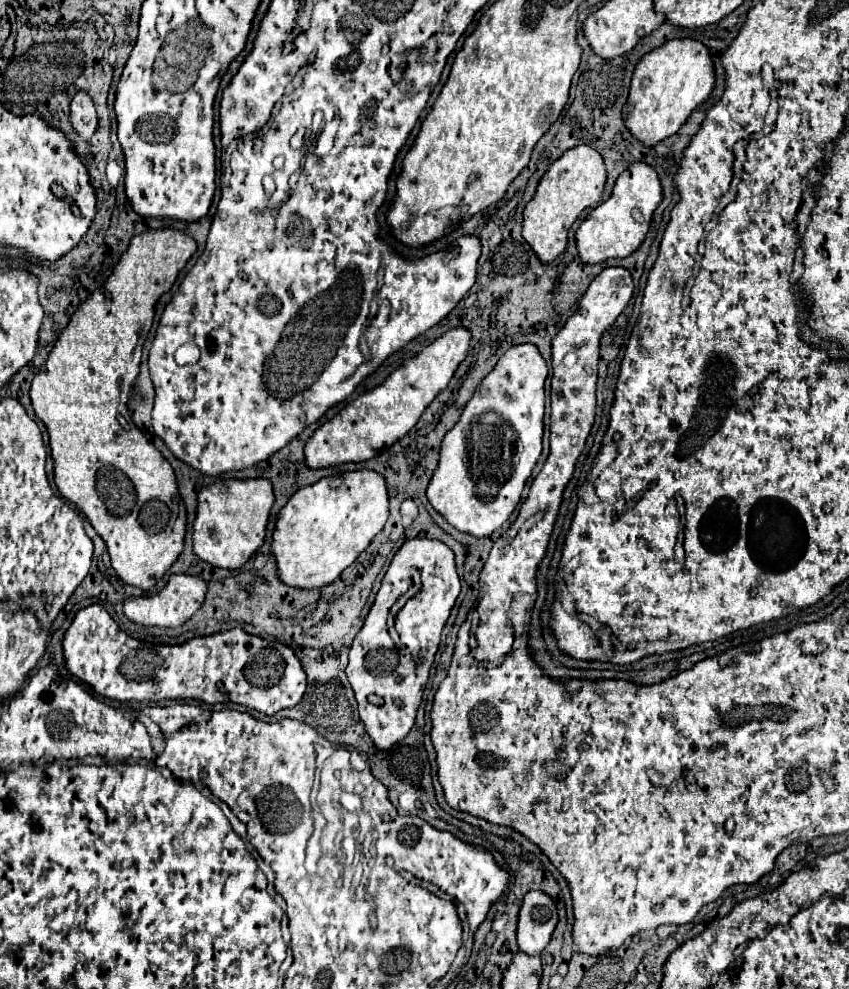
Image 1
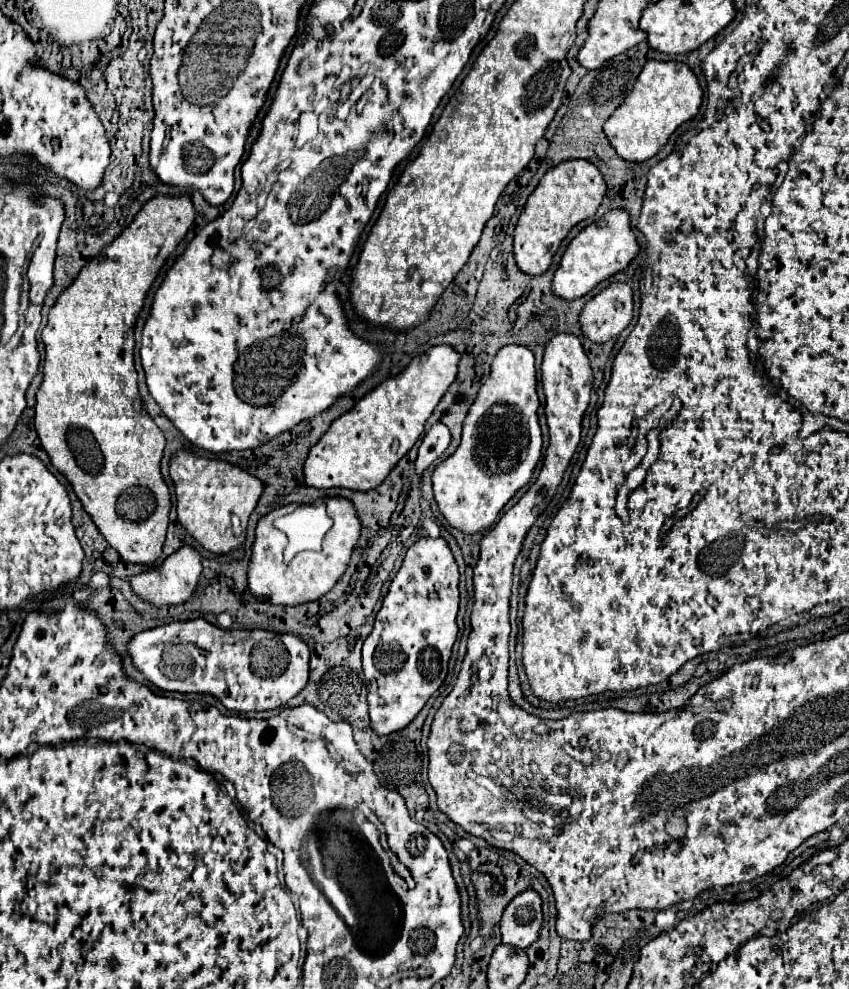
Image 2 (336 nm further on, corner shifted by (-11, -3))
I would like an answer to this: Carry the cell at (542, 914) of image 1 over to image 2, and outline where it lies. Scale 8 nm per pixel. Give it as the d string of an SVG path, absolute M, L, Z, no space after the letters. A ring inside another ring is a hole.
M536 891L516 895L504 909L500 919L502 943L516 949L526 949L538 939L542 925L542 901Z

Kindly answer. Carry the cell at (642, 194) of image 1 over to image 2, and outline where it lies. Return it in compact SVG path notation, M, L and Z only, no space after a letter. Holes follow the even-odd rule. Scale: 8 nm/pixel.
M614 209L610 213L606 213L602 219L598 219L596 223L584 227L566 247L560 267L554 273L552 279L552 293L560 299L572 301L578 299L586 293L590 293L600 281L616 275L618 271L622 271L624 267L628 267L628 263L638 255L638 243L636 237L630 229L630 217L626 211L622 209Z

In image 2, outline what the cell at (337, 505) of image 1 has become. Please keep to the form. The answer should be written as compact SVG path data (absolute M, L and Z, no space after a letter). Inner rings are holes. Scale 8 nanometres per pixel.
M332 497L332 501L328 501L328 517L332 517L332 529L325 535L322 551L320 551L324 559L296 559L296 563L292 565L284 563L287 537L272 525L272 521L280 517L280 513L282 513L282 507L270 511L258 521L256 541L252 545L252 557L248 565L248 591L252 593L252 597L256 599L260 597L272 605L300 605L300 603L316 601L322 595L326 595L342 577L350 561L352 547L358 541L360 521L354 511L354 505L348 499Z

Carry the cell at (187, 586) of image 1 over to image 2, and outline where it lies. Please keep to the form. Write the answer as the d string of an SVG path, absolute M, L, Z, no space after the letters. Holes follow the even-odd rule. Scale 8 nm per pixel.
M182 545L178 551L168 555L162 561L162 565L130 577L130 585L132 585L136 595L140 595L144 601L148 601L148 603L152 603L156 607L180 605L180 603L184 603L184 601L188 601L192 597L200 573L202 573L202 557L200 557L200 553L190 545Z

